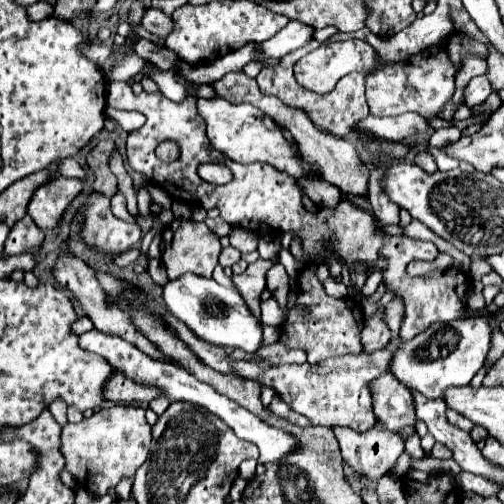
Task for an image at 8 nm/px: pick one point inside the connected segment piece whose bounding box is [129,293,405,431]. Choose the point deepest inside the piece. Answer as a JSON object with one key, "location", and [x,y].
{"location":[334,392]}

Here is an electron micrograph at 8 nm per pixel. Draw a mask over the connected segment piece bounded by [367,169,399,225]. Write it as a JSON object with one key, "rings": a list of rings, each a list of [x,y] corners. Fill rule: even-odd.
{"rings":[[[373,169],[369,179],[369,191],[367,191],[371,209],[383,225],[399,225],[399,207],[385,197],[385,193],[379,187],[379,179],[381,179],[381,173]]]}

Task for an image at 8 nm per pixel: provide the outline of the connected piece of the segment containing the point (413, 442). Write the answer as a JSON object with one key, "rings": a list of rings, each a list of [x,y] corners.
{"rings":[[[418,434],[406,440],[405,450],[415,459],[420,460],[424,458],[424,451],[421,447],[421,439]]]}

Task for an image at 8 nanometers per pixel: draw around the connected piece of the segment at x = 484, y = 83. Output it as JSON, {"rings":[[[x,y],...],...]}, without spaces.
{"rings":[[[481,75],[481,77],[473,77],[473,79],[469,81],[469,85],[465,87],[463,103],[465,103],[467,107],[481,105],[481,103],[489,97],[491,91],[493,91],[493,89],[491,89],[491,85],[489,85],[489,81],[487,81],[485,75]]]}

